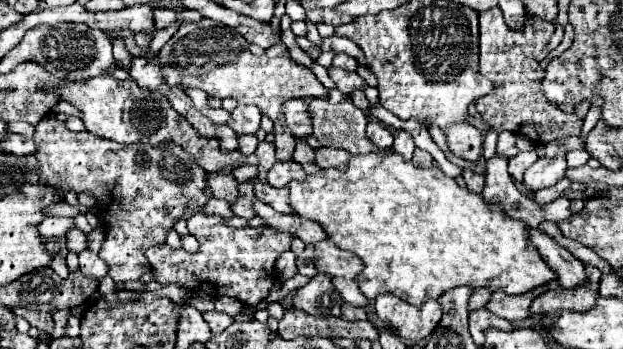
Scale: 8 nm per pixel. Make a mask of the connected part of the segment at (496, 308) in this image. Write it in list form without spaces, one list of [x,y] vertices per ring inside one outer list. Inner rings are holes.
[[[544,285],[544,287],[532,289],[530,293],[518,295],[518,297],[510,297],[510,295],[502,293],[502,291],[494,291],[492,297],[490,297],[490,301],[488,301],[488,305],[486,305],[486,309],[490,313],[502,317],[502,319],[508,319],[508,321],[522,321],[522,319],[526,319],[530,315],[530,303],[538,295],[546,293],[546,289],[548,287]]]

